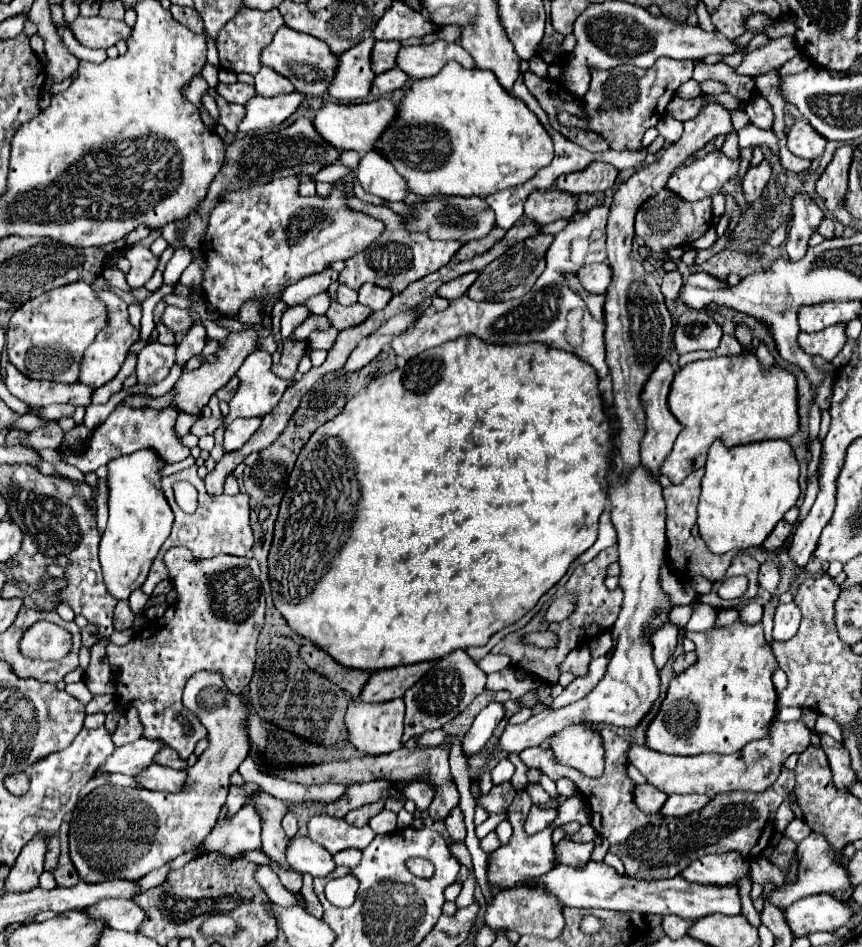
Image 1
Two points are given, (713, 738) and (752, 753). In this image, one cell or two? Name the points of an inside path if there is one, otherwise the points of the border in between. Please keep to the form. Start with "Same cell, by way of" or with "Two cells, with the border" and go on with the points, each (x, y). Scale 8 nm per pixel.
Two cells, with the border (661, 752), (682, 757), (698, 756), (704, 753), (734, 754), (742, 750), (749, 742), (768, 736), (769, 728), (772, 727), (773, 720), (776, 719)

